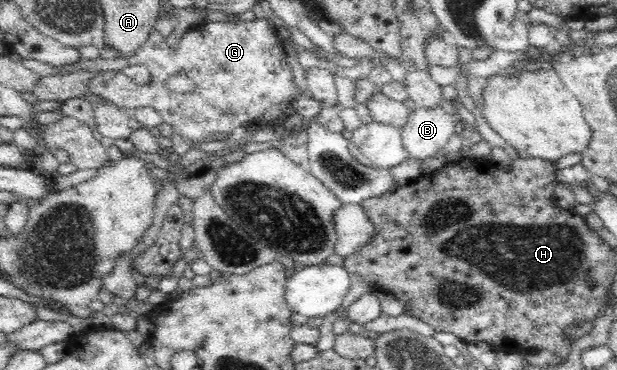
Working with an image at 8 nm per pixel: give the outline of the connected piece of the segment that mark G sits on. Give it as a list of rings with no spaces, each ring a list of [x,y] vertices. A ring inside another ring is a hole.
[[[264,16],[253,20],[238,20],[237,22],[203,23],[196,29],[187,29],[182,35],[176,50],[171,50],[165,42],[165,37],[154,29],[149,33],[145,43],[136,49],[133,60],[149,70],[149,73],[152,74],[150,82],[139,85],[125,76],[122,71],[101,72],[91,79],[91,83],[87,87],[87,95],[93,93],[93,95],[104,97],[111,104],[125,108],[128,112],[135,108],[152,107],[161,114],[165,123],[172,125],[173,133],[177,133],[189,143],[192,141],[200,142],[205,137],[217,133],[231,134],[235,127],[245,126],[252,123],[257,117],[261,117],[263,112],[272,105],[291,103],[295,97],[303,95],[303,90],[295,84],[291,66],[287,64],[285,58],[286,52],[283,42],[276,30],[269,26]],[[179,72],[187,72],[187,76],[195,80],[195,83],[197,83],[195,91],[175,93],[166,88],[164,84],[166,79]]]

